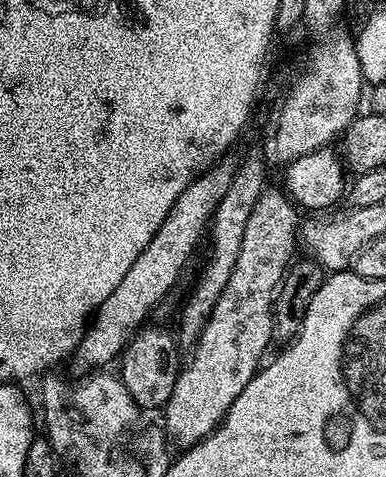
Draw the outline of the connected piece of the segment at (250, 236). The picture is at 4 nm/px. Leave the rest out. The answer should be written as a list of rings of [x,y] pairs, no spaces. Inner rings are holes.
[[[264,190],[261,194],[261,198],[257,202],[257,206],[253,210],[253,214],[249,214],[249,223],[245,226],[245,238],[241,238],[241,254],[237,254],[237,266],[233,266],[233,274],[229,274],[229,282],[225,282],[225,290],[221,290],[221,296],[217,298],[217,306],[213,306],[213,314],[209,314],[207,325],[201,330],[198,340],[196,340],[193,345],[193,351],[195,351],[195,353],[192,354],[191,361],[189,361],[188,364],[186,361],[185,367],[180,371],[177,382],[173,386],[173,394],[169,398],[167,405],[165,405],[165,413],[167,412],[167,424],[165,423],[166,435],[170,437],[170,439],[172,436],[177,443],[183,444],[182,446],[200,444],[208,434],[214,432],[215,429],[222,424],[225,417],[229,414],[229,410],[233,406],[237,394],[241,394],[241,390],[245,390],[245,386],[249,386],[249,382],[255,377],[255,373],[258,372],[261,367],[261,361],[264,359],[262,356],[266,354],[267,347],[273,344],[271,331],[275,325],[274,306],[277,299],[276,293],[278,293],[285,279],[285,273],[292,263],[291,255],[295,252],[295,240],[297,244],[297,237],[301,232],[301,217],[299,218],[301,212],[286,191],[271,191],[272,190]]]

